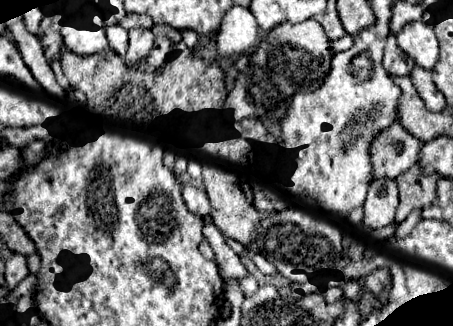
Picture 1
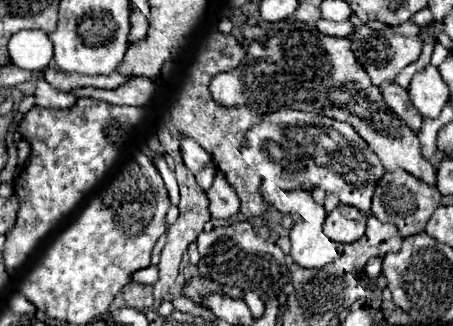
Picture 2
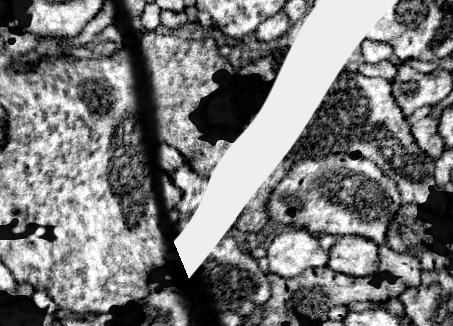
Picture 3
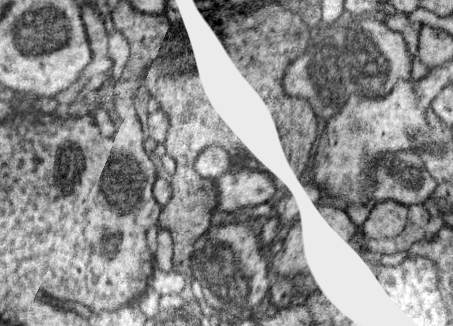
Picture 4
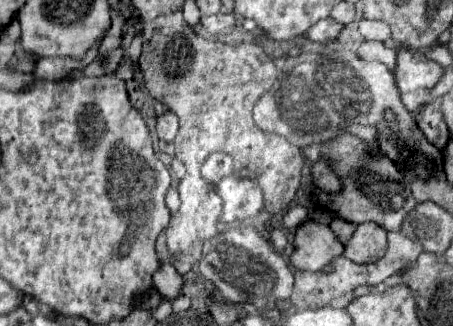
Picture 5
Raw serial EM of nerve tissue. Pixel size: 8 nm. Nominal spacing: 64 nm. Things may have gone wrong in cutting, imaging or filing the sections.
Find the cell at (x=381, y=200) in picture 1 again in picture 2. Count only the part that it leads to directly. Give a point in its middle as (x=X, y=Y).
(x=347, y=225)

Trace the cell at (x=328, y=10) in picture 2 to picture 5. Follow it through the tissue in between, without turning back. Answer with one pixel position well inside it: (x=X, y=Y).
(x=371, y=30)

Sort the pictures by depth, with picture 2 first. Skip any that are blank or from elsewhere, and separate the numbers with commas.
2, 3, 5, 4, 1

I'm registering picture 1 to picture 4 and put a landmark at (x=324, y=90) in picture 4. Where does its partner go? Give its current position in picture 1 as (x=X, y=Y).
(x=270, y=107)

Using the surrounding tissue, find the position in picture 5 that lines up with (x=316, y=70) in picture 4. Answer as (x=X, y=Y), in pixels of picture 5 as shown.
(x=288, y=101)

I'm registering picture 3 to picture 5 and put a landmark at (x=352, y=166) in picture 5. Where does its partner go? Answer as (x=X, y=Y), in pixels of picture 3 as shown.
(x=340, y=179)

